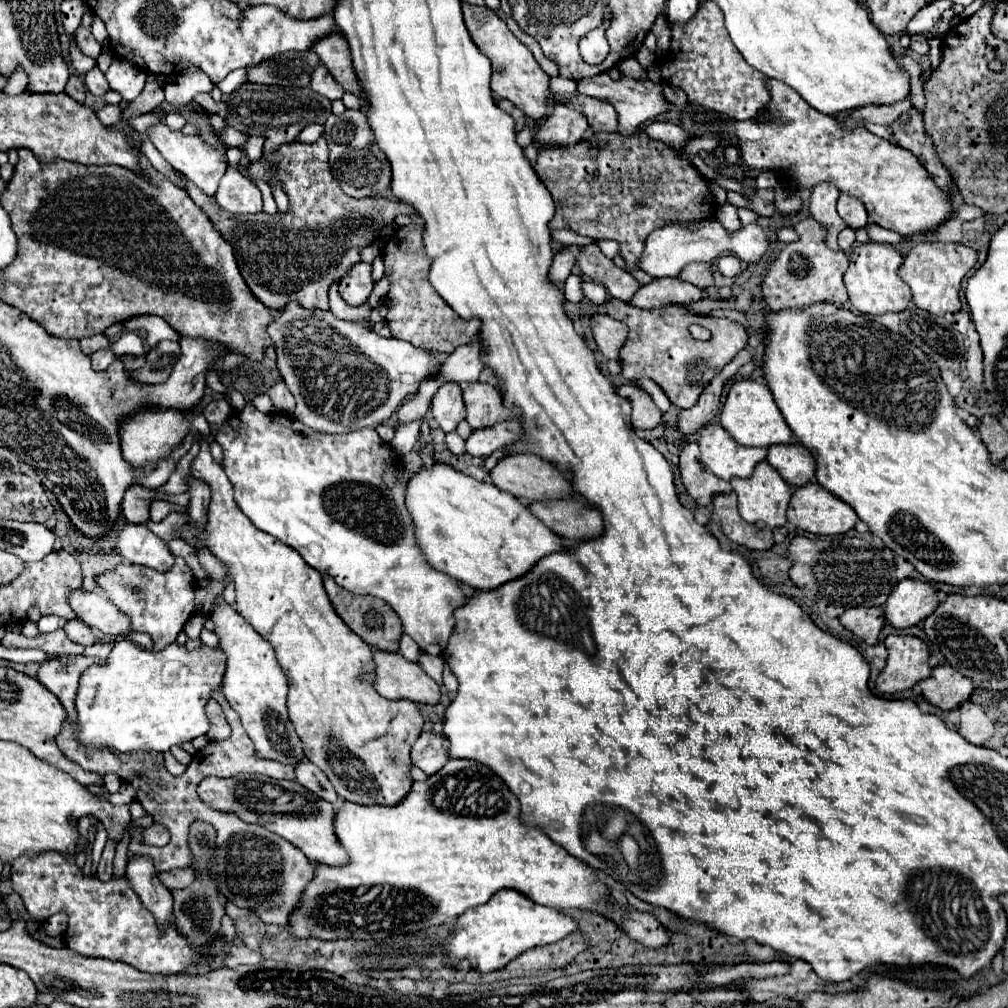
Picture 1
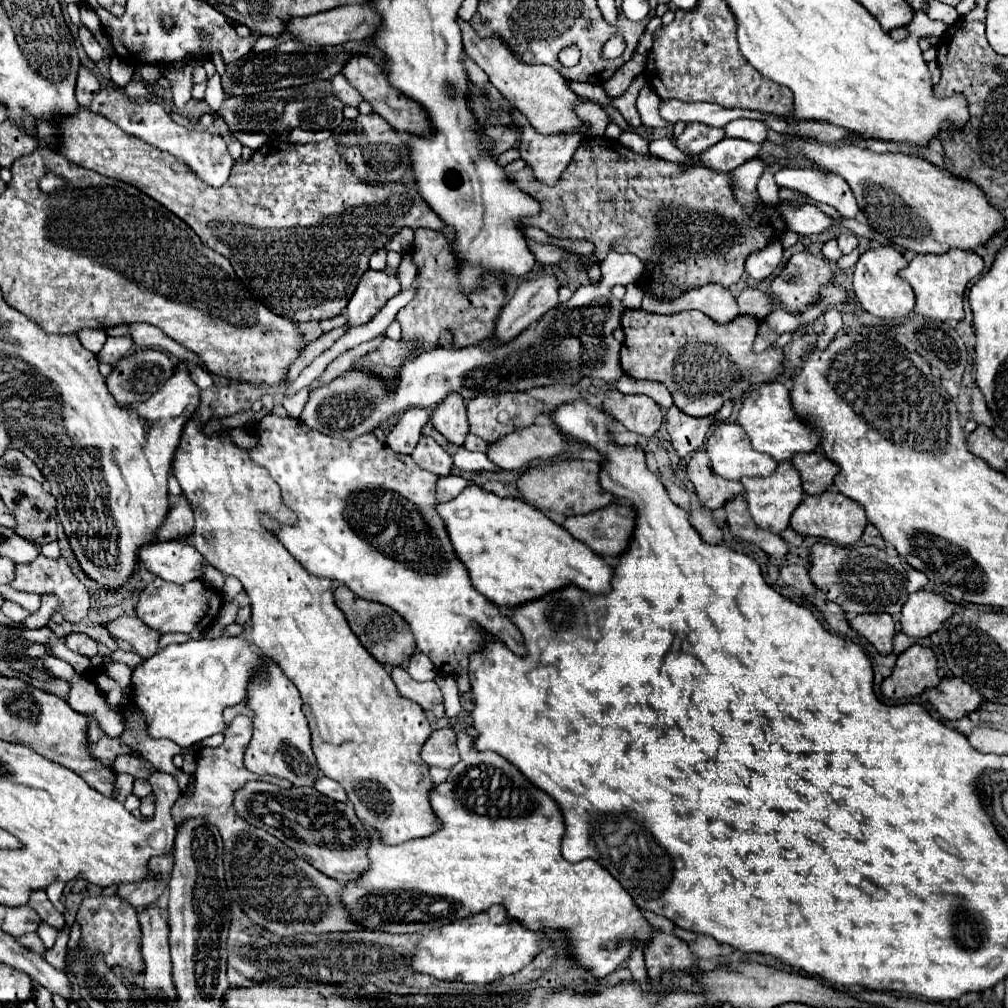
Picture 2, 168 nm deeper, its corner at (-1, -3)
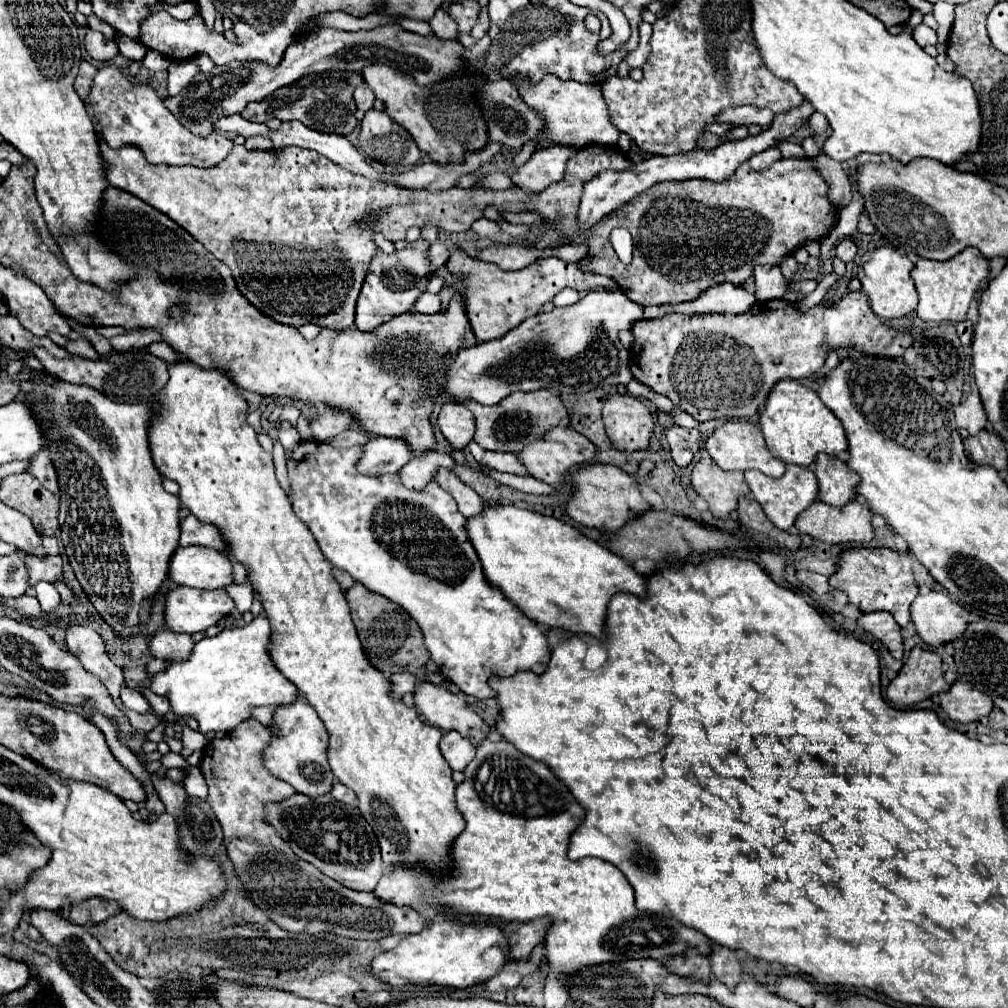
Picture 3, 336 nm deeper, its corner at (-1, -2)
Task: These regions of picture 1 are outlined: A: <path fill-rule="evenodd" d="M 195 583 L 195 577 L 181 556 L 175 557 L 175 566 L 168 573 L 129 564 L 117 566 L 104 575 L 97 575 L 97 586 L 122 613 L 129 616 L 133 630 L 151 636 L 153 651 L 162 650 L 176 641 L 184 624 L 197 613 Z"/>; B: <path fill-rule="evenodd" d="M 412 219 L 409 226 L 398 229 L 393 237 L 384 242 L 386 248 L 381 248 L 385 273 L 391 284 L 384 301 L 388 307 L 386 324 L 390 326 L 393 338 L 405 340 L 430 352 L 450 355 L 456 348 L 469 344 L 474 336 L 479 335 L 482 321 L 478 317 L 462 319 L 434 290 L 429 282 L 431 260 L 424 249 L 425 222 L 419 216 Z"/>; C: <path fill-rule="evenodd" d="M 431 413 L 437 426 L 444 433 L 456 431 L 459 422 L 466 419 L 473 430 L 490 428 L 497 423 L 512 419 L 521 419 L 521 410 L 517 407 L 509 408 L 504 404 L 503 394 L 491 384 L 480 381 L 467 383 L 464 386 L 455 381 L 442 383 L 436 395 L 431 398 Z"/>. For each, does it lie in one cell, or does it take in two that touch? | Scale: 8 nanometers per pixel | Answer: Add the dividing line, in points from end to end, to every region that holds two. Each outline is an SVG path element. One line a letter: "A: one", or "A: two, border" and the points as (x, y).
A: one
B: one
C: two, border (463, 386), (462, 401), (466, 411), (466, 418)

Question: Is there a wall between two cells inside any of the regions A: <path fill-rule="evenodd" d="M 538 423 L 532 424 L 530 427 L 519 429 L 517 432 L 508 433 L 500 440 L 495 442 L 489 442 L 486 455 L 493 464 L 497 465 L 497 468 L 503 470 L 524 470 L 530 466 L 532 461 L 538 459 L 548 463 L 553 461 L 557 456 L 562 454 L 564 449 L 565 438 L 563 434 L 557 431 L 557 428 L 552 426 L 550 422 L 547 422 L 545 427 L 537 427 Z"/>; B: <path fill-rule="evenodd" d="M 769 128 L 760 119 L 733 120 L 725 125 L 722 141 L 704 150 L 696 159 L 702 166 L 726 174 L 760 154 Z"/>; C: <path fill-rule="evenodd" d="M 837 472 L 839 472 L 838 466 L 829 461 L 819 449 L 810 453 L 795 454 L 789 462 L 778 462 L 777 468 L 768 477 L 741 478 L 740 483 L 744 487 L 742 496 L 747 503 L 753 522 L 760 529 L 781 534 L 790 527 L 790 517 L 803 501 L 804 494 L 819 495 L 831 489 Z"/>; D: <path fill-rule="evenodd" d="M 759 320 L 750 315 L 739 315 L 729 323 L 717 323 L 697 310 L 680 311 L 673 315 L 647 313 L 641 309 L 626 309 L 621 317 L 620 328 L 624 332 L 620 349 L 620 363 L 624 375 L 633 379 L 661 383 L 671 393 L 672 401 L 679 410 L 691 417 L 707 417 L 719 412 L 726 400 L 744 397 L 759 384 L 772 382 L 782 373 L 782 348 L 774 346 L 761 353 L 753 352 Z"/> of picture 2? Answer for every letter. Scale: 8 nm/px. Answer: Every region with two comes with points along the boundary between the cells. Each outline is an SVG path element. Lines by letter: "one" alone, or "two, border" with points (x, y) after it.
A: one
B: two, border (724, 138), (745, 138), (760, 144)
C: two, border (787, 462), (799, 475), (804, 493)
D: one

